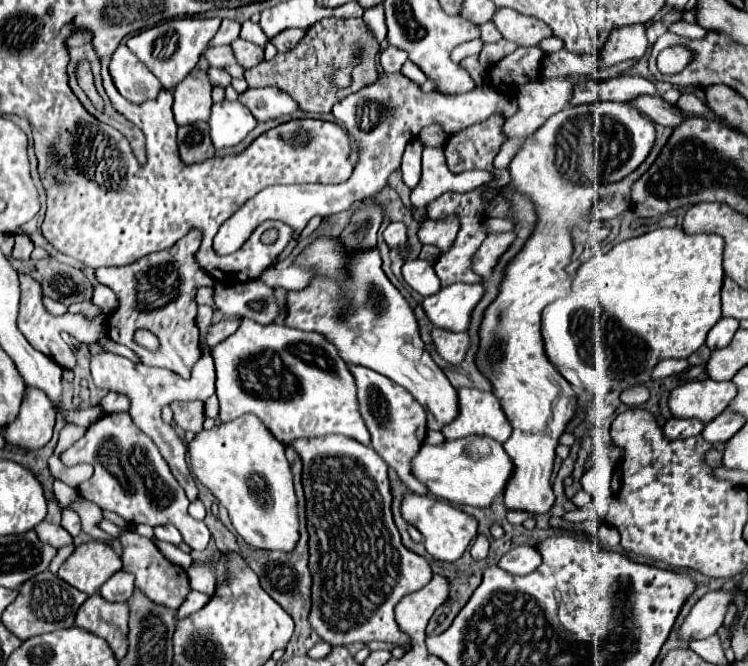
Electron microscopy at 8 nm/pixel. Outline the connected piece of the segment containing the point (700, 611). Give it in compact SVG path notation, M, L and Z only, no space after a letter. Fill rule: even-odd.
M708 592L704 594L690 610L686 620L680 626L680 640L682 642L692 642L692 640L702 640L712 634L722 626L724 614L728 604L732 602L732 596L728 592Z

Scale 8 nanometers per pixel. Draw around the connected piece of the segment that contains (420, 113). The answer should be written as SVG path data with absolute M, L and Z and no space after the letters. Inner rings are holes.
M386 74L384 80L378 80L360 92L350 94L342 102L334 104L332 114L344 122L344 128L354 138L358 146L358 162L352 176L342 184L300 184L300 186L270 186L250 198L246 204L262 204L262 208L284 208L284 224L294 230L298 238L306 228L312 216L328 216L334 212L348 210L366 200L374 200L386 184L388 176L400 166L404 146L416 138L416 134L428 126L438 124L446 135L462 132L462 128L480 124L490 116L498 114L502 118L512 116L518 110L516 96L502 96L488 84L476 86L472 92L454 96L444 96L438 92L424 94L414 82L406 76Z

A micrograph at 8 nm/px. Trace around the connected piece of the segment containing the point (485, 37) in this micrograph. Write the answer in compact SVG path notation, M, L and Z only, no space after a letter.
M486 22L486 24L478 26L478 28L480 28L480 40L482 42L498 42L502 38L492 22Z

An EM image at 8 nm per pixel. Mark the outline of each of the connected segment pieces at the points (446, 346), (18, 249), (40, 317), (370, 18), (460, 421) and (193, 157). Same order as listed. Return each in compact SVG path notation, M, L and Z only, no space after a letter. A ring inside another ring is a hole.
M442 328L432 330L432 340L436 346L436 352L448 362L448 364L460 364L464 360L466 348L468 348L468 334L466 332L450 332Z
M15 235L15 244L12 250L12 256L15 259L28 260L34 249L34 244L26 235Z
M20 274L20 314L18 314L17 325L20 325L22 333L36 339L36 350L44 352L48 358L52 358L60 366L74 368L76 356L74 350L60 338L60 326L58 318L52 316L44 304L42 304L42 288L40 284Z
M378 4L370 10L366 10L362 14L362 20L366 24L366 28L370 30L370 34L378 40L378 44L382 44L386 40L386 22L384 22L384 6Z
M462 388L458 390L458 416L442 428L442 434L446 440L482 434L506 442L512 434L512 426L494 394Z
M196 122L178 128L178 150L184 164L196 164L212 158L214 146L208 136L208 124Z

